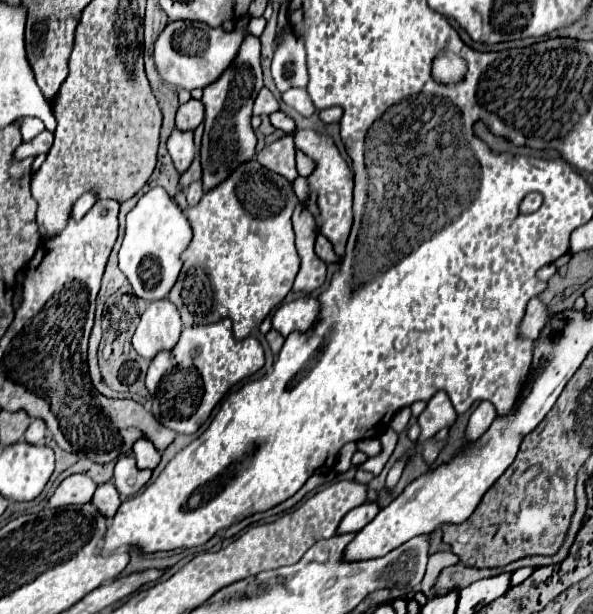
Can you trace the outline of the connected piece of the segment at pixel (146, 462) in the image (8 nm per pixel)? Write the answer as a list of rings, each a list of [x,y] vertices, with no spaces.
[[[141,437],[141,439],[135,441],[133,453],[135,453],[139,469],[155,469],[157,463],[159,463],[159,459],[161,459],[159,449],[149,439],[145,439],[145,437]]]

